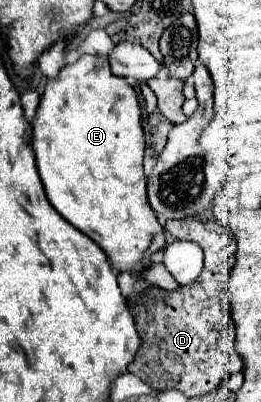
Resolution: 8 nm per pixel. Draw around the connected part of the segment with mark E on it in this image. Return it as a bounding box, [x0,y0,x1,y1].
[32,54,166,278]

